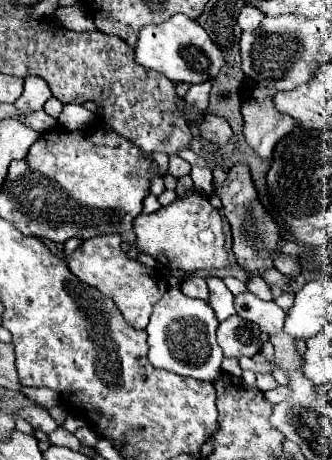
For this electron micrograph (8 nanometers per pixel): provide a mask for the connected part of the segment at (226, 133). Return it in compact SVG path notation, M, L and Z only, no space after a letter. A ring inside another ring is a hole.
M206 115L200 125L200 135L214 147L224 147L232 137L232 129L226 119L216 115Z

